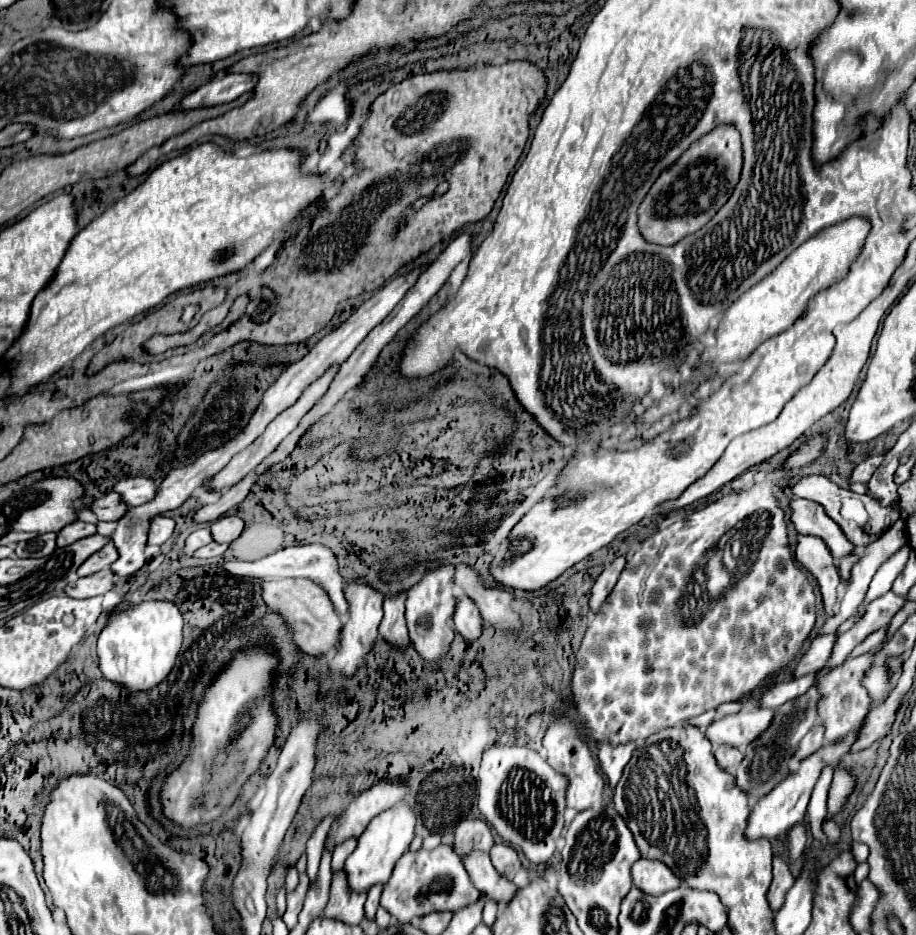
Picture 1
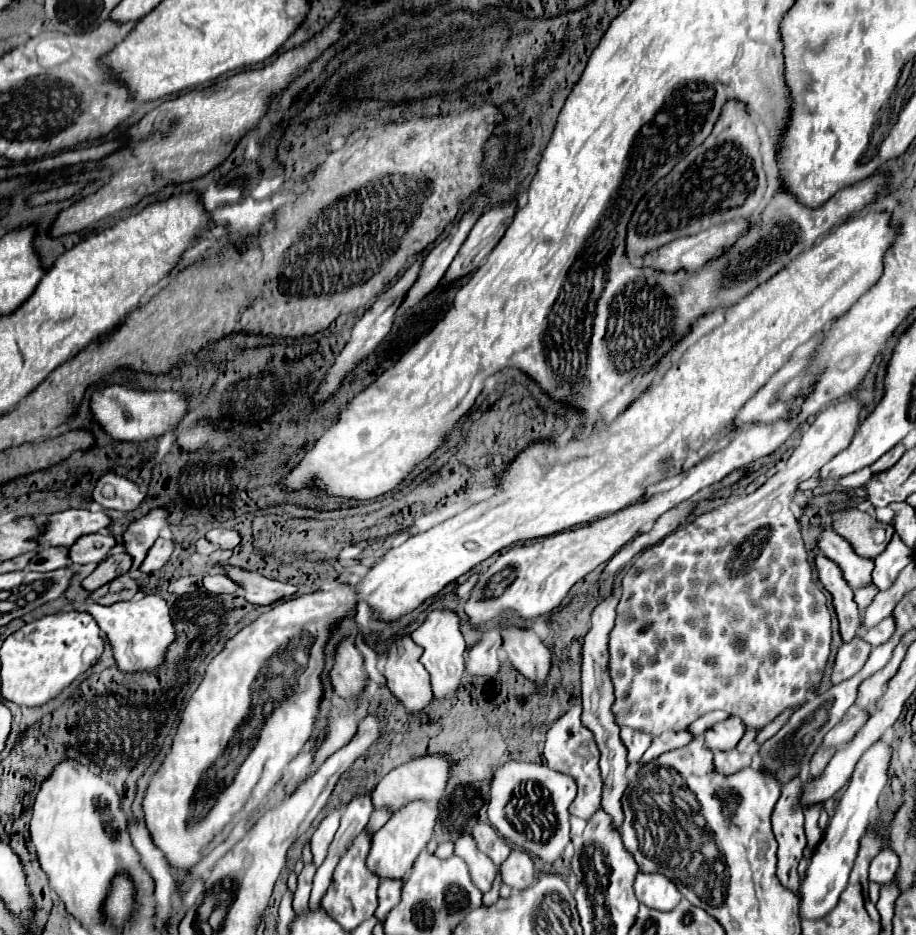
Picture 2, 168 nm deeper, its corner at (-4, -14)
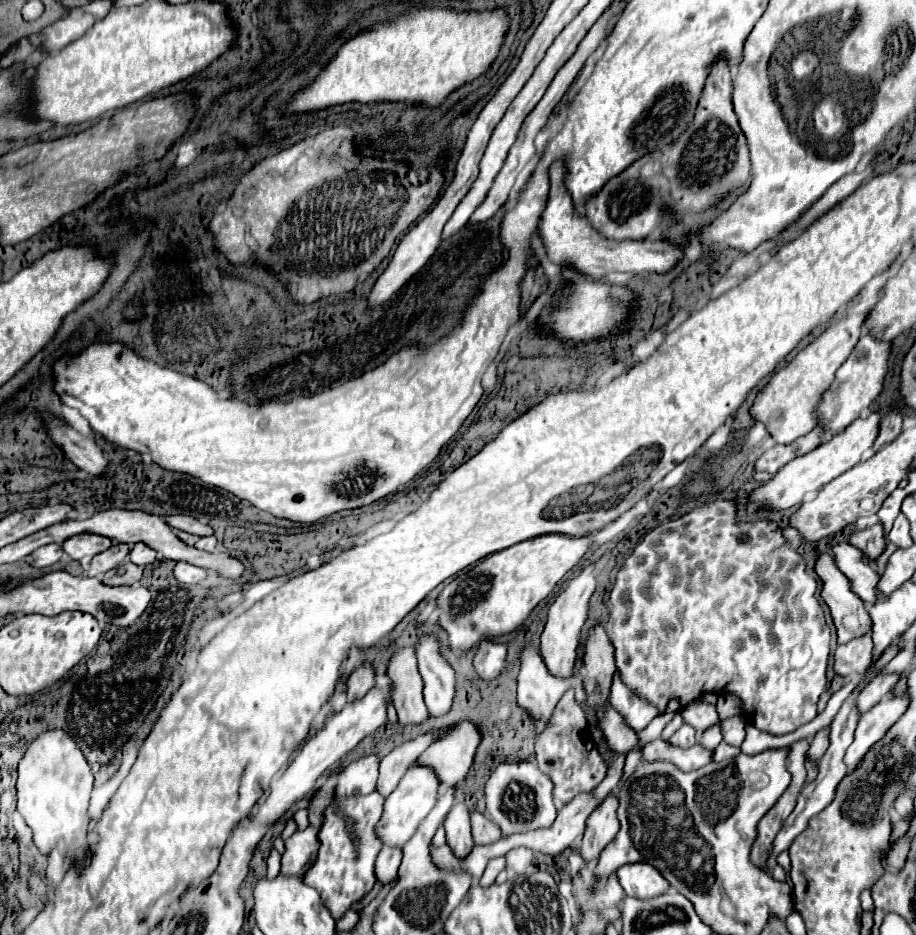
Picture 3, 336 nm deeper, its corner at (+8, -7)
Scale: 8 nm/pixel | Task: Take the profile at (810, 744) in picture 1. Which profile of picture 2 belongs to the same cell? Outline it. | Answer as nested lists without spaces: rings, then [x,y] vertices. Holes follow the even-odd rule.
[[[856,703],[848,709],[848,713],[844,715],[844,719],[826,733],[824,737],[824,745],[826,747],[844,747],[846,743],[850,743],[850,739],[860,731],[860,727],[866,723],[866,719],[870,717],[868,711],[862,711],[862,707],[858,707]]]

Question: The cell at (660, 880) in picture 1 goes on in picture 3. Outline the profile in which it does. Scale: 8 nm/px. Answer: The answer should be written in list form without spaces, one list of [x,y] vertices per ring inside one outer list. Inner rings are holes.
[[[638,862],[638,864],[624,864],[616,870],[618,880],[626,892],[626,896],[634,896],[638,900],[648,900],[666,894],[670,884],[666,878],[650,864]]]

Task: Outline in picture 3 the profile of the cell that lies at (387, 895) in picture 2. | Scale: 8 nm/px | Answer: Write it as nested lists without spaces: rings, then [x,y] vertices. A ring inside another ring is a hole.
[[[382,848],[378,858],[376,858],[376,878],[382,886],[390,884],[396,876],[398,876],[398,868],[400,868],[400,860],[402,860],[402,850],[400,848]]]

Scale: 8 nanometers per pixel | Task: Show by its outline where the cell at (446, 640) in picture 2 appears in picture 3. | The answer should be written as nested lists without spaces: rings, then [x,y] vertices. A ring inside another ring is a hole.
[[[434,634],[420,636],[414,646],[418,670],[424,680],[424,700],[432,716],[450,710],[454,698],[454,670],[440,654],[440,640]]]

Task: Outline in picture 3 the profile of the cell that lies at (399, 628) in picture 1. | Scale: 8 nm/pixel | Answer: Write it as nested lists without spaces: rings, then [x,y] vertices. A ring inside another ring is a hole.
[[[410,646],[396,650],[388,662],[386,674],[392,686],[392,702],[400,724],[418,724],[428,718],[422,696],[422,676],[416,668],[416,656]]]

